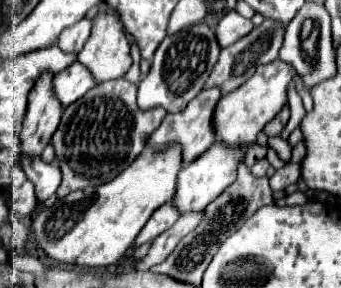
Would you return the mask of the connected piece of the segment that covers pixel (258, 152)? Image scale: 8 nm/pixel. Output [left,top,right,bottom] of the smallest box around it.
[245,142,267,168]

